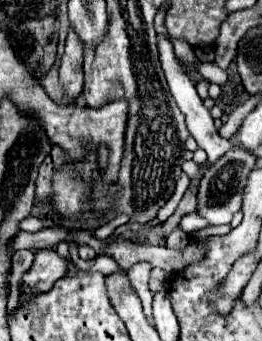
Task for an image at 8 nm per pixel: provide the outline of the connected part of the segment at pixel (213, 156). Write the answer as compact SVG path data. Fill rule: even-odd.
M158 36L158 50L160 50L160 62L162 62L162 68L164 68L164 74L166 74L166 80L168 80L168 86L170 86L170 92L178 104L178 108L182 110L182 114L186 116L186 126L190 130L190 134L196 138L198 146L208 154L208 162L216 162L218 158L224 156L224 152L228 152L228 148L232 148L230 140L224 140L220 138L216 126L214 126L214 120L208 112L208 108L202 104L198 92L196 92L196 86L190 82L190 78L182 72L176 56L174 56L174 50L172 50L172 44L166 36Z

